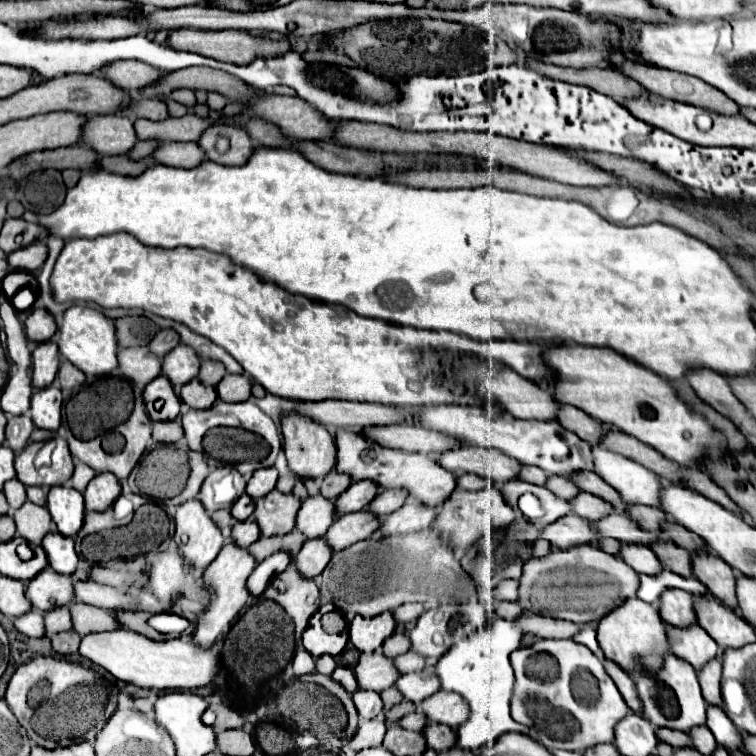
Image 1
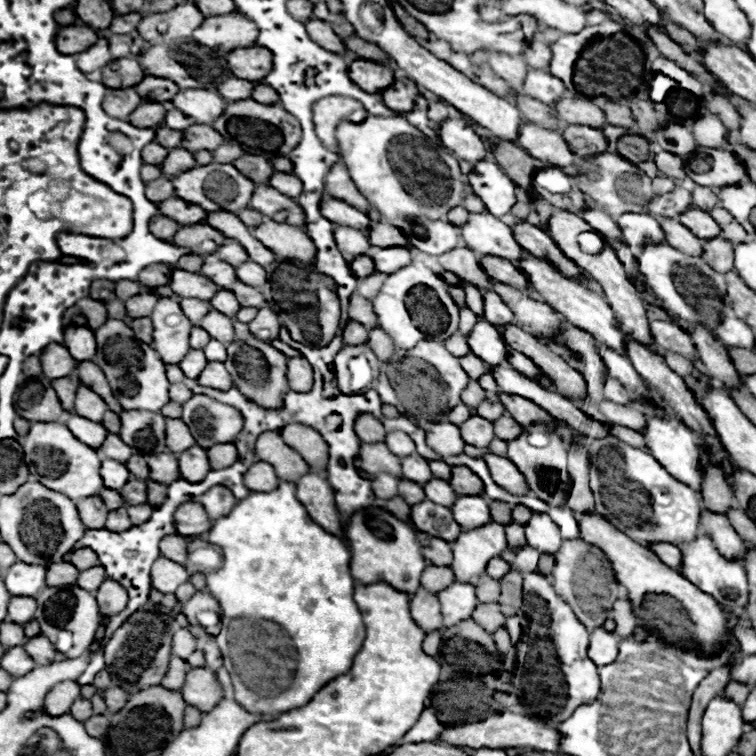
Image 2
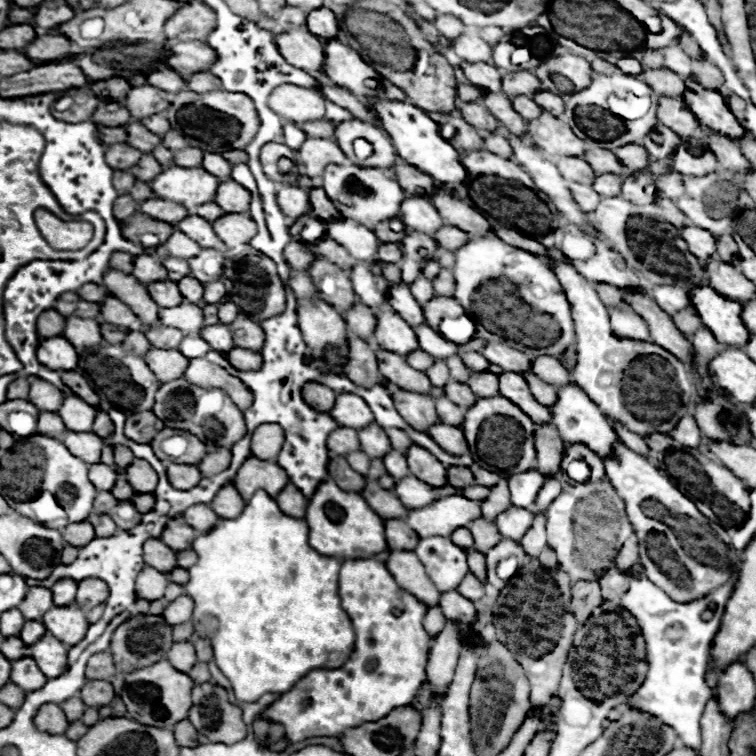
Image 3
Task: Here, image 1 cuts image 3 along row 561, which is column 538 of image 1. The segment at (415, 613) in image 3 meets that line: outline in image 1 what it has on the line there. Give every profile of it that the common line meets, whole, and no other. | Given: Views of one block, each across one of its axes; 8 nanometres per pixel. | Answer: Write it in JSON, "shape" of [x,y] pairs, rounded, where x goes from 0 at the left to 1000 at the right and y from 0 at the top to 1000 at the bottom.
{"shape":[[[146,310],[130,312],[124,317],[101,315],[90,317],[74,344],[71,360],[66,365],[66,378],[74,399],[124,399],[135,407],[185,407],[206,418],[241,426],[254,439],[272,444],[286,458],[296,460],[336,505],[347,508],[357,521],[384,529],[468,529],[468,532],[500,532],[521,537],[561,537],[561,534],[636,534],[615,508],[587,508],[579,495],[585,489],[582,471],[566,468],[598,466],[601,471],[627,468],[646,476],[664,479],[683,489],[698,503],[714,497],[728,503],[728,489],[717,481],[714,463],[709,452],[630,452],[608,442],[553,437],[540,431],[526,431],[500,421],[481,421],[471,413],[434,399],[415,399],[394,389],[384,389],[357,373],[341,370],[325,354],[310,349],[294,336],[283,336],[267,328],[198,328],[185,323],[172,310]]]}

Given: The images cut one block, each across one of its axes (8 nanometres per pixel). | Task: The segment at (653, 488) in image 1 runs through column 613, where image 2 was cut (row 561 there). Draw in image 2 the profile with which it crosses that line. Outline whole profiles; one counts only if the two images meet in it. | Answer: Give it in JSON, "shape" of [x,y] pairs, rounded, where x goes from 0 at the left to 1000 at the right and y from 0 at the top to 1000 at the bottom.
{"shape":[[[646,690],[627,701],[611,701],[608,709],[595,717],[601,741],[595,746],[601,762],[611,770],[622,770],[640,757],[643,741],[656,738],[669,725],[667,696]]]}

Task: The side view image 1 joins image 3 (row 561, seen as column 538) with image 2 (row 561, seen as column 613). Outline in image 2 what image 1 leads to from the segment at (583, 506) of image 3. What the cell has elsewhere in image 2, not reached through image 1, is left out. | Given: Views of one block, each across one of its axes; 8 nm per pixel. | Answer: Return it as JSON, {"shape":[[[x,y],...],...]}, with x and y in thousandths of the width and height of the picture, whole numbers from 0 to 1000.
{"shape":[[[770,712],[743,714],[743,722],[738,725],[733,738],[735,738],[735,749],[733,749],[730,765],[733,765],[735,783],[757,802],[757,807],[767,820],[772,823],[778,820],[780,828],[786,828],[788,817],[778,817],[778,815],[794,807],[807,807],[820,780],[820,772],[807,749],[807,741],[799,735],[799,730],[791,722],[778,720]]]}

